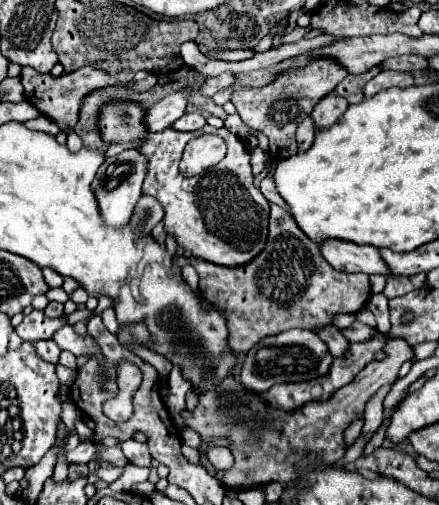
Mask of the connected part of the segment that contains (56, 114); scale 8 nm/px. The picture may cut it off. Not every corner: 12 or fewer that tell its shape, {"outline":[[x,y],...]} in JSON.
{"outline":[[22,68],[24,96],[62,132],[92,90],[154,88],[154,76],[120,82],[100,68],[50,76]]}

